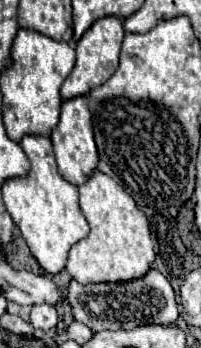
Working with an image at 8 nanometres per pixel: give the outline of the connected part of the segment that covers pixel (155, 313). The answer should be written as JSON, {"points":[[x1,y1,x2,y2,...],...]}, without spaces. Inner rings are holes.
{"points":[[149,270,147,276,133,282,123,284,79,284,71,280,67,302,73,308,75,320,95,326,101,330,119,330,119,328,135,328,145,324,173,324,177,320,177,300,171,284,157,270]]}

